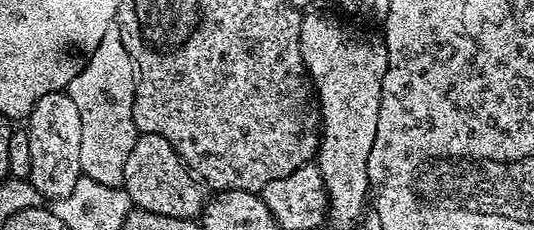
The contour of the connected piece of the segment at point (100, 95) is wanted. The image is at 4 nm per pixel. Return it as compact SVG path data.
M111 27L107 30L107 34L103 34L99 46L95 46L95 50L88 53L85 67L67 89L67 94L72 97L75 106L79 106L79 118L83 118L83 138L79 142L81 171L92 180L114 186L121 184L127 154L131 154L131 146L135 146L139 135L133 121L133 99L137 93L139 71L137 72L136 66L133 65L133 56L129 53L119 28Z

